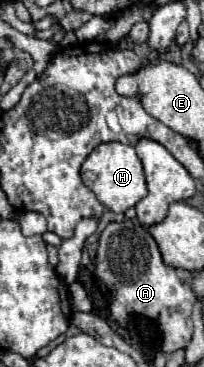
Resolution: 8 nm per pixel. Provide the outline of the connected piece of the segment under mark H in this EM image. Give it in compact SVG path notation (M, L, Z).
M121 142L99 144L83 162L81 178L83 178L85 186L89 186L95 192L99 202L113 212L125 212L127 208L133 208L139 200L143 200L147 196L143 164L139 160L135 148L121 144Z

